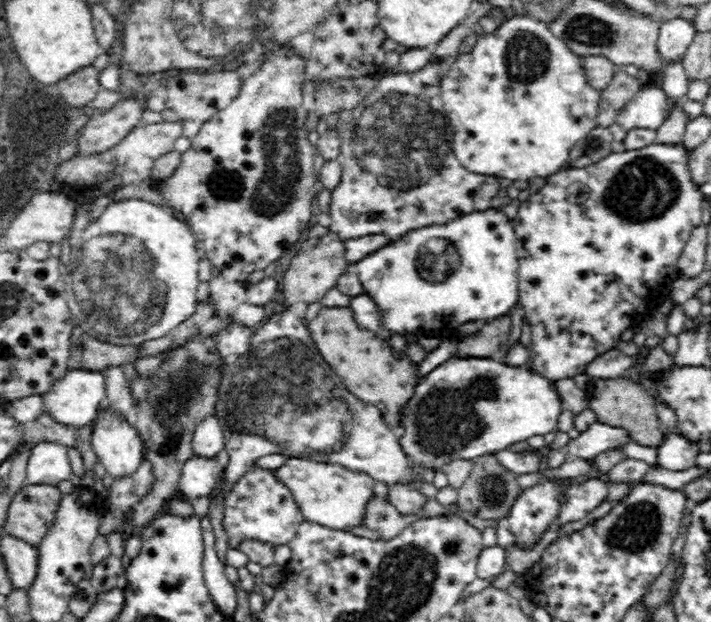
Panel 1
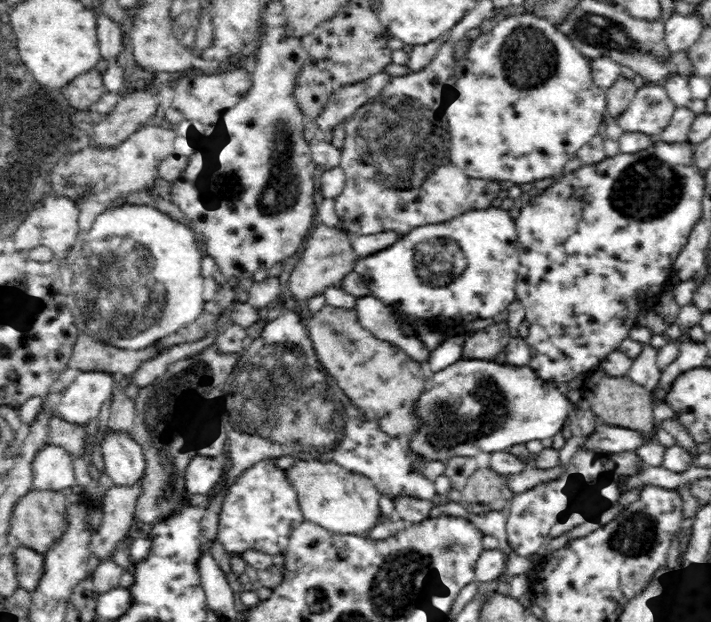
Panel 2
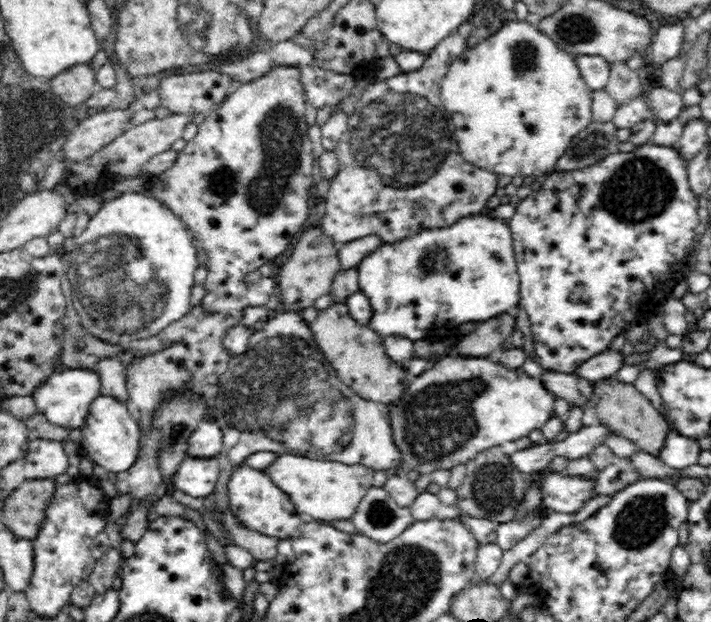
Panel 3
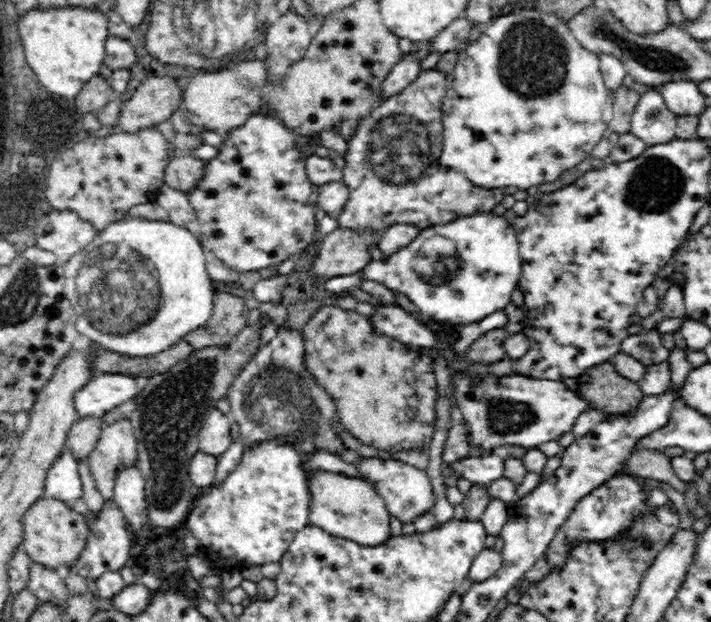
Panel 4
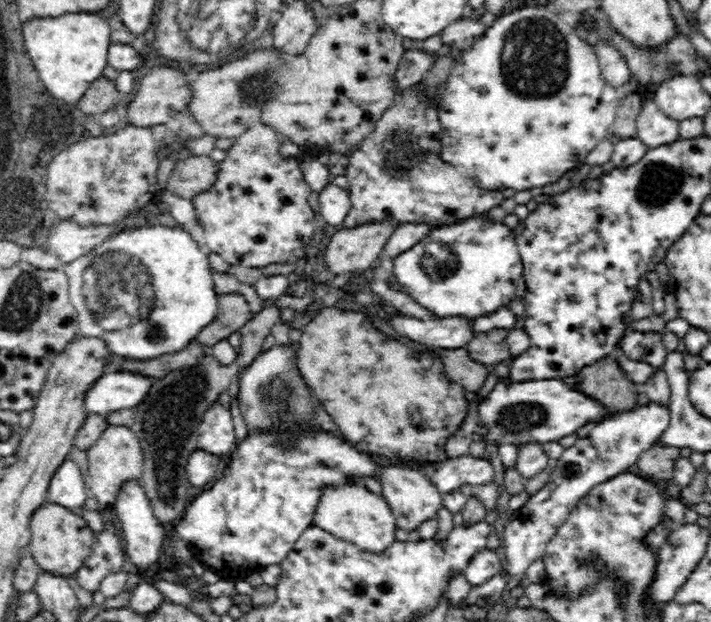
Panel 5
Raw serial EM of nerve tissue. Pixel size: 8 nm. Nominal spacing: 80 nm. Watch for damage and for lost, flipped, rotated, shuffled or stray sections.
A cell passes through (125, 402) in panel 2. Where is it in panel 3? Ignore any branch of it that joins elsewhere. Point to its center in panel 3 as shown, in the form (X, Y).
(111, 371)

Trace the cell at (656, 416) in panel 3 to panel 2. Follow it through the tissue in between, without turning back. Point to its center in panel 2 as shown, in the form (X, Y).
(619, 402)

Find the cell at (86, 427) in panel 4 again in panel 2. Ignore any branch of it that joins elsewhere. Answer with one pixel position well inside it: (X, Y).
(74, 438)

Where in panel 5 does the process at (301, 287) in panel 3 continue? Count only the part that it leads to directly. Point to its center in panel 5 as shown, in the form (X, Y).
(354, 250)

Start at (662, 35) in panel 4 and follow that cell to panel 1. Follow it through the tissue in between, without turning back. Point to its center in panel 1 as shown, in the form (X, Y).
(589, 28)

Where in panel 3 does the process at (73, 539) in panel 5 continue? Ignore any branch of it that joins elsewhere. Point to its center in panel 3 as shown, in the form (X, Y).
(23, 512)

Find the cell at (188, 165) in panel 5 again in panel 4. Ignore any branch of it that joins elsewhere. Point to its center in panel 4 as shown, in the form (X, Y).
(184, 174)

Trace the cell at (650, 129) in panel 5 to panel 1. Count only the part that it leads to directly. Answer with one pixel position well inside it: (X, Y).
(649, 109)

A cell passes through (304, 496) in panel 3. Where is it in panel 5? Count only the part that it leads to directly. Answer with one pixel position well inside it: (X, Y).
(350, 512)

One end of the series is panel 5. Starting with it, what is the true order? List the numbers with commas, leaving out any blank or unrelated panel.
5, 4, 2, 1, 3

